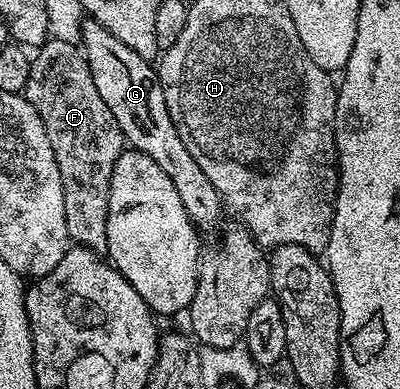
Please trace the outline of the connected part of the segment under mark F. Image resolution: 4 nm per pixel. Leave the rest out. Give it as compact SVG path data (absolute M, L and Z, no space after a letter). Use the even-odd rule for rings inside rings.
M53 36L47 38L33 51L24 97L32 104L32 108L36 108L48 132L48 144L52 144L56 164L60 168L60 184L64 188L64 216L71 243L87 246L95 252L105 251L108 240L110 181L116 160L123 152L124 139L120 124L116 124L116 116L112 116L108 104L104 104L100 97L100 92L96 92L96 80L92 80L86 55L78 46Z

